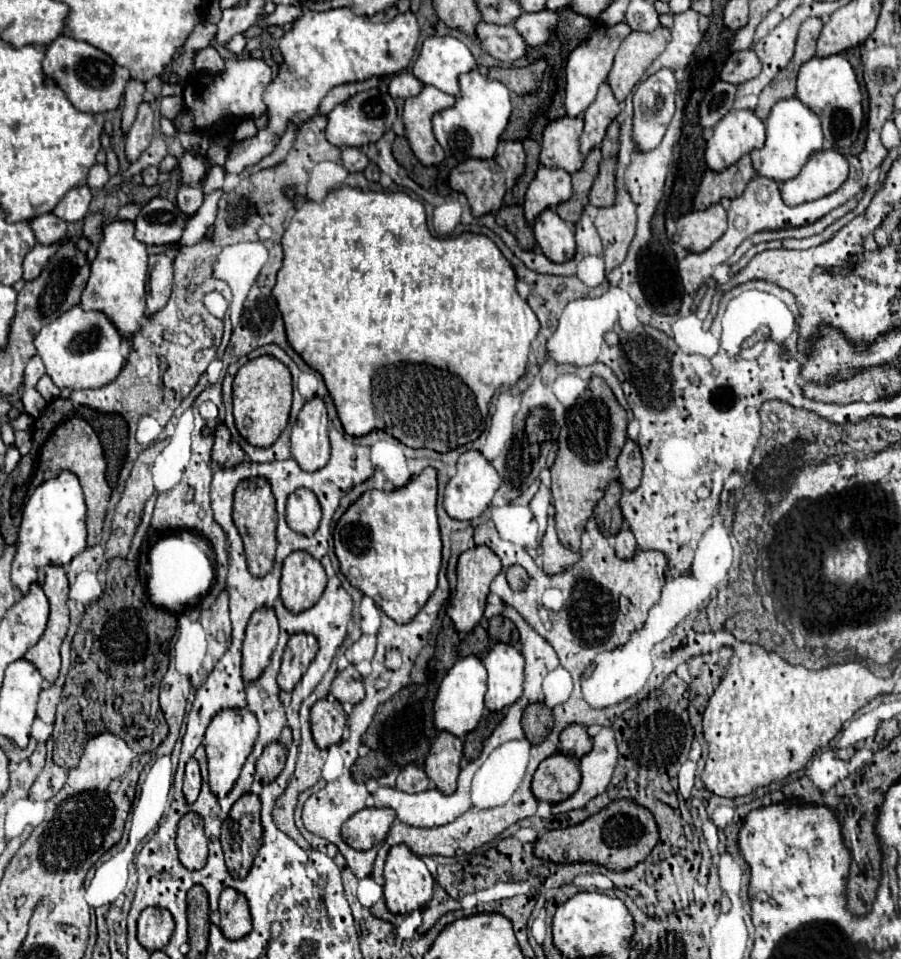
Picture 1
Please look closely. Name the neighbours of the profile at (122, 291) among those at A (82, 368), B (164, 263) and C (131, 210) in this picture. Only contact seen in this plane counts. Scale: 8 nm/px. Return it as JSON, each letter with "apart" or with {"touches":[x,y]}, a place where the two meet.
{"A":{"touches":[106,315]},"B":{"touches":[146,287]},"C":{"touches":[125,219]}}

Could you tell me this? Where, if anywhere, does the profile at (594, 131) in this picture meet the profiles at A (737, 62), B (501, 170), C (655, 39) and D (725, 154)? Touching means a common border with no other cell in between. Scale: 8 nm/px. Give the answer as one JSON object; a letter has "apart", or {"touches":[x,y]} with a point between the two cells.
{"A":"apart","B":"apart","C":{"touches":[613,93]},"D":"apart"}

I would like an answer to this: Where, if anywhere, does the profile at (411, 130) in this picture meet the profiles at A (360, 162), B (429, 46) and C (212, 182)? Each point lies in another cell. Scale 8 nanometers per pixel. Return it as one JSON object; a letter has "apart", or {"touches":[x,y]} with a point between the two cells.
{"A":"apart","B":{"touches":[440,89]},"C":"apart"}

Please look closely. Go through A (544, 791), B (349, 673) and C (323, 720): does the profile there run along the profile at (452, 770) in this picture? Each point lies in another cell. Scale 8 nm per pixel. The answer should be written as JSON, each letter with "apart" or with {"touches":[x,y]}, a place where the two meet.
{"A":"apart","B":"apart","C":"apart"}

